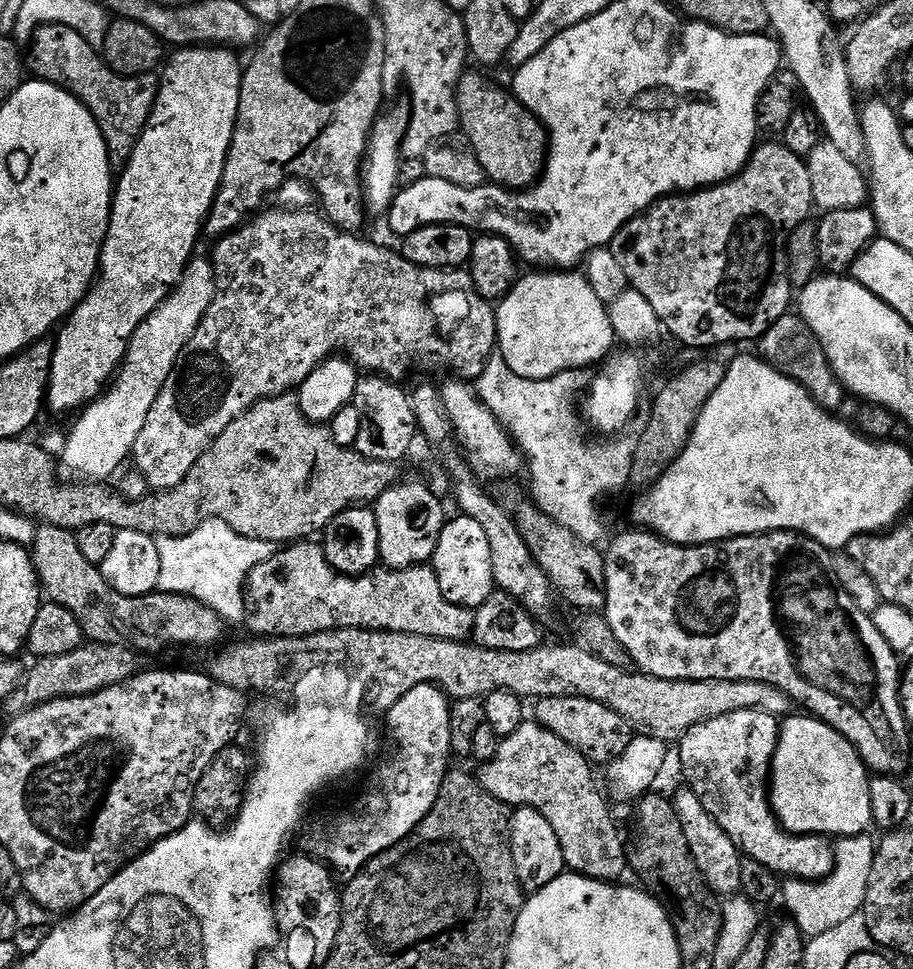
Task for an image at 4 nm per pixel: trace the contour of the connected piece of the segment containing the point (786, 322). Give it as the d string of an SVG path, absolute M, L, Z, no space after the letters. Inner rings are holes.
M789 314L778 318L778 322L774 322L774 326L770 326L770 330L760 337L758 347L759 355L769 366L803 386L812 395L814 402L818 402L818 406L833 414L841 411L839 408L843 406L846 397L844 384L834 374L818 338L800 315Z

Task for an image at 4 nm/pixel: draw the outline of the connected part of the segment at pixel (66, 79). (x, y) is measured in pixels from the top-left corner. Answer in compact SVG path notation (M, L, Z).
M47 24L38 29L32 35L31 48L32 53L26 56L31 75L37 80L45 80L47 84L65 88L71 96L81 100L102 130L109 160L116 166L127 164L152 113L160 89L160 76L119 76L108 68L101 53L92 48L82 34L57 24Z

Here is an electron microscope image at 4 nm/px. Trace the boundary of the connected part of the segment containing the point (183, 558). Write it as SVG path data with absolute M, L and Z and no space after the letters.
M221 520L202 522L198 530L185 536L157 536L155 541L160 563L159 591L194 598L210 606L229 625L245 623L244 583L254 566L271 558L274 546L270 542L246 538Z

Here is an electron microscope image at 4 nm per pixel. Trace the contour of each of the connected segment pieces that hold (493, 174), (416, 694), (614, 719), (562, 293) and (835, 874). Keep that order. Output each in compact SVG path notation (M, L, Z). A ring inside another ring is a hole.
M465 71L456 83L460 128L468 137L485 177L509 190L531 188L548 162L548 129L507 87L499 88L480 72Z
M434 684L414 686L393 708L387 709L388 732L396 743L396 760L388 760L372 776L364 796L360 796L353 802L352 808L340 812L337 816L329 818L325 824L320 824L312 832L312 848L319 859L323 860L329 868L337 873L348 872L355 874L362 871L378 854L390 850L402 838L406 838L430 814L434 802L438 802L438 794L442 790L442 782L450 771L448 760L453 759L450 746L450 714L452 704L444 691Z
M563 696L562 698L543 698L536 708L535 719L546 730L558 734L562 742L574 746L593 766L611 765L630 746L633 738L632 728L614 710L605 704L594 702L590 698Z
M536 270L533 272L536 272L533 276L528 276L528 274L521 275L516 285L510 290L510 294L495 305L496 343L498 345L498 354L506 362L506 366L510 366L510 370L514 370L514 374L518 374L518 378L545 380L546 378L554 378L559 372L585 370L584 368L590 367L591 364L597 363L596 365L599 365L601 362L607 361L610 353L613 351L611 348L617 347L618 341L614 334L614 326L608 317L608 305L600 301L598 294L594 294L594 290L587 278L576 270Z
M867 832L867 833L864 833L862 835L843 837L842 839L839 839L835 843L835 846L834 846L835 866L834 866L833 870L831 870L831 874L828 875L826 879L822 879L822 880L819 880L819 881L813 881L813 880L802 880L802 879L798 879L796 877L789 877L788 879L785 879L781 883L781 886L780 886L781 901L784 900L784 904L785 904L787 910L791 914L791 916L789 916L791 918L791 921L793 923L796 923L799 926L800 931L805 935L805 937L811 938L811 937L814 937L816 935L823 934L823 932L827 932L828 930L830 930L830 929L832 929L836 926L840 926L840 924L842 924L846 920L849 920L849 918L851 918L852 916L861 913L861 910L864 907L866 890L869 889L870 870L873 869L873 862L874 862L875 856L876 856L877 841L875 840L875 838L873 839L871 836L872 836L872 834Z

